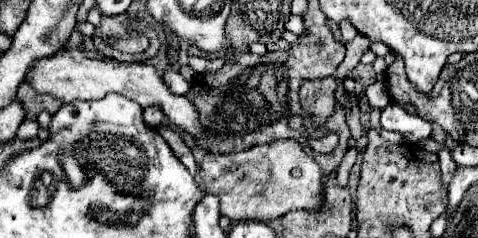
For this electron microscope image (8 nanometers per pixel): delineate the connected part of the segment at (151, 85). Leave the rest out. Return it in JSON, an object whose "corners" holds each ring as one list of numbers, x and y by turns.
{"corners":[[59,50,55,56,41,58,33,64,33,68,27,74,27,80,33,88,37,88,39,94,51,94,63,102,73,100,99,100,109,92,117,92,133,102,137,102,143,110,149,106,159,106,167,120,171,124,177,124,177,128,183,128,193,140,205,138,205,128,199,122,197,108,193,102,185,96,177,96,169,90,163,76,157,72,155,66,143,64,143,62,119,62,113,58,105,58,97,52,89,50,71,50,63,52]]}

